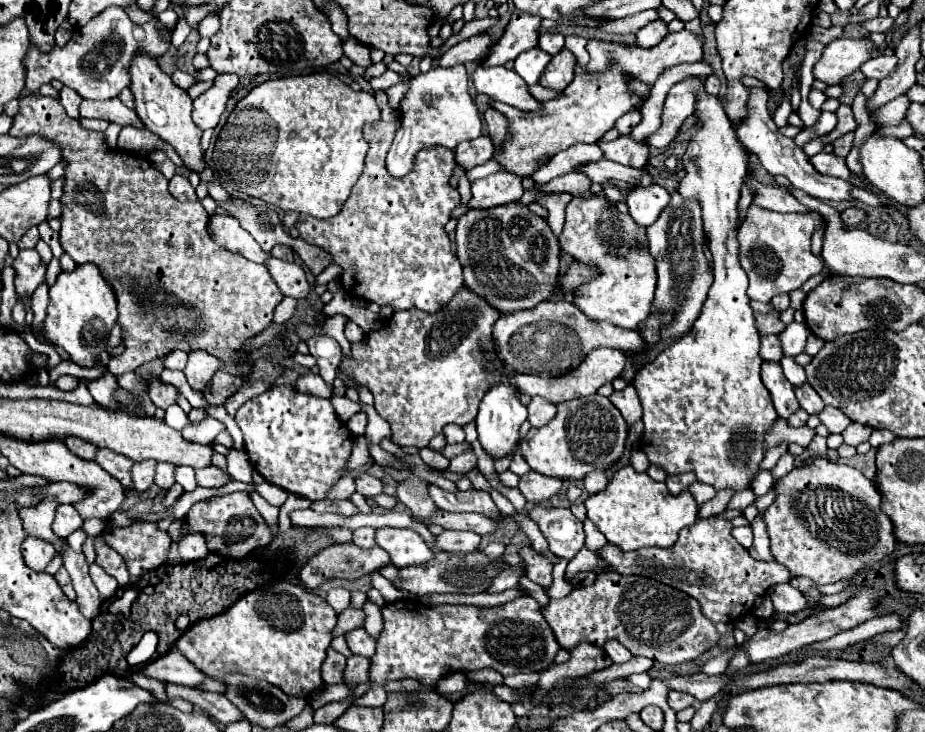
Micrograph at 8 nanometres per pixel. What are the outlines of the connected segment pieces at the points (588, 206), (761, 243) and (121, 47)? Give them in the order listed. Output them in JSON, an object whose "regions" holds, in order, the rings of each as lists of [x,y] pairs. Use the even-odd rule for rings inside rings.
{"regions":[[[[594,196],[588,200],[572,198],[572,202],[566,208],[566,224],[560,236],[560,244],[570,256],[574,256],[574,260],[590,268],[596,268],[598,272],[590,282],[584,282],[574,290],[574,304],[590,320],[610,322],[624,330],[640,330],[652,312],[652,300],[654,300],[654,288],[656,288],[656,268],[654,268],[654,258],[648,248],[646,226],[638,226],[630,214],[618,212],[616,204],[604,196]]],[[[752,204],[740,228],[740,266],[750,278],[748,296],[752,300],[770,302],[780,292],[798,290],[808,278],[822,272],[824,264],[812,254],[812,234],[824,224],[820,212],[780,214]]],[[[110,6],[104,12],[96,14],[88,24],[76,28],[68,44],[52,44],[50,52],[42,52],[40,48],[36,48],[36,44],[30,46],[24,60],[24,64],[28,66],[26,88],[30,92],[38,92],[42,84],[48,84],[50,80],[60,80],[64,86],[76,90],[82,98],[106,100],[118,96],[120,90],[130,84],[128,64],[136,48],[144,48],[146,52],[150,52],[150,56],[160,56],[168,50],[170,42],[158,36],[158,28],[162,26],[164,24],[160,22],[148,22],[138,26],[128,18],[122,8]]]]}

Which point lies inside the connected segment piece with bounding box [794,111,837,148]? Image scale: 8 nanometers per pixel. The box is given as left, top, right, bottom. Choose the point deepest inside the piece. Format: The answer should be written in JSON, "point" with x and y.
{"point":[827,121]}

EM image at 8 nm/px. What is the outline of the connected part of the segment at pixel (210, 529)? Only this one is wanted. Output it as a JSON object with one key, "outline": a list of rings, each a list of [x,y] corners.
{"outline":[[[234,492],[218,498],[208,498],[196,502],[186,514],[190,532],[204,532],[210,552],[224,552],[226,556],[248,556],[258,548],[266,548],[272,542],[272,530],[262,518],[262,514],[252,504],[248,492]]]}

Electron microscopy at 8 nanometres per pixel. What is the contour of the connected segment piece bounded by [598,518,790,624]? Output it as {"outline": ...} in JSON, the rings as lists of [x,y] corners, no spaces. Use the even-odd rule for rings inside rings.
{"outline":[[[698,518],[696,524],[684,528],[680,538],[670,548],[640,548],[634,552],[620,552],[620,548],[606,544],[598,554],[618,574],[638,574],[660,580],[672,588],[678,588],[700,602],[704,616],[712,622],[736,622],[752,612],[758,598],[762,598],[774,584],[788,582],[788,570],[772,562],[754,560],[746,548],[742,548],[730,534],[732,526],[722,518]]]}

